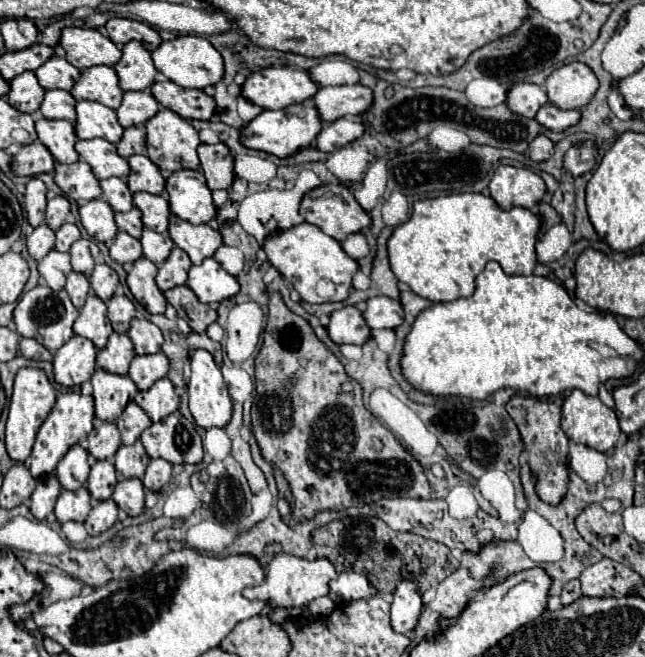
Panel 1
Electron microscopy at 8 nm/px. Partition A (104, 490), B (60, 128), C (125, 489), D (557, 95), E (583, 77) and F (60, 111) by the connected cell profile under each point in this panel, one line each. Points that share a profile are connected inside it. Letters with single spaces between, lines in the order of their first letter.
A
B
C
D E
F

